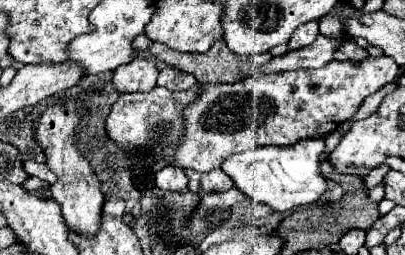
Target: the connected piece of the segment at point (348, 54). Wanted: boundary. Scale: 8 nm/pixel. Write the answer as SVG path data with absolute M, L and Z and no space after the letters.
M347 40L343 42L337 50L335 50L335 60L351 60L351 62L361 62L365 60L369 54L365 48L359 48L355 42Z

